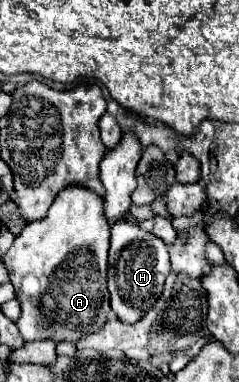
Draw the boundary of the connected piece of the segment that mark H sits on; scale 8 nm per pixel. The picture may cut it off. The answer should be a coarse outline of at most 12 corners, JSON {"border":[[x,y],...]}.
{"border":[[138,224],[110,228],[114,314],[134,324],[162,296],[166,244]]}

